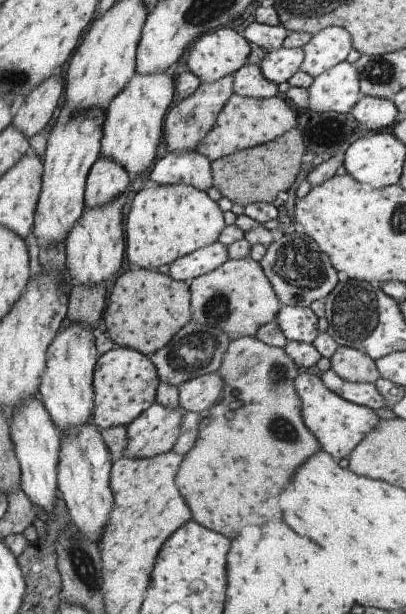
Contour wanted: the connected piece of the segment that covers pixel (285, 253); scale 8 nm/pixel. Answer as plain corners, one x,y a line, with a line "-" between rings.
295,230
292,234
276,235
273,243
266,246
265,256
258,261
273,283
283,306
310,307
314,301
321,301
335,289
339,279
337,270
331,265
327,253
317,247
311,237

